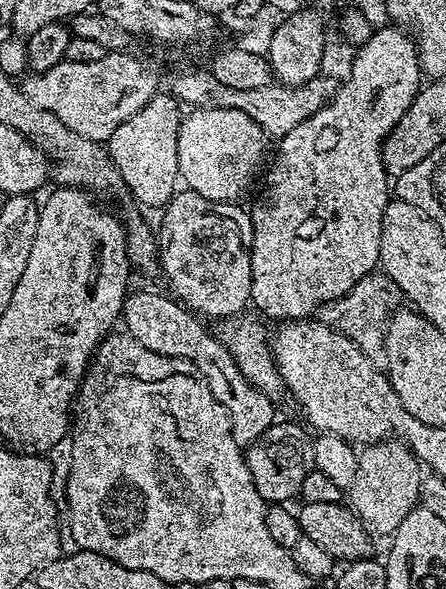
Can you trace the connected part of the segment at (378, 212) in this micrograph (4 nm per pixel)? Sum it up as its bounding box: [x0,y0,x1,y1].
[249,24,424,320]

